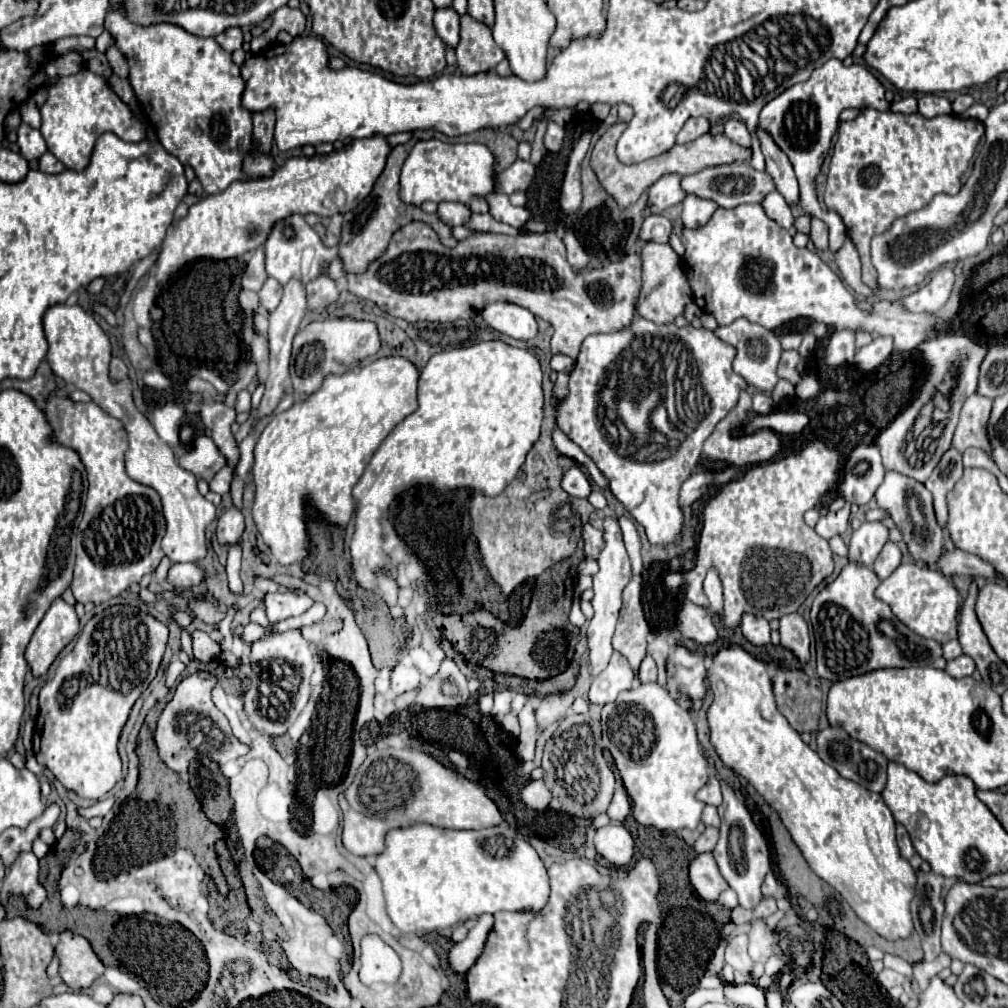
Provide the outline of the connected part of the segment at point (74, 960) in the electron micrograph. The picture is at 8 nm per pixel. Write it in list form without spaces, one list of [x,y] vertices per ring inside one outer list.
[[[71,931],[59,933],[55,955],[59,959],[59,975],[71,989],[89,987],[105,969],[89,941]]]

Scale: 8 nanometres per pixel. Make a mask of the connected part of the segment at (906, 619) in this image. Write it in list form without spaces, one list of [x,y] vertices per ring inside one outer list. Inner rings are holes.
[[[903,563],[891,573],[891,577],[881,581],[875,595],[877,599],[885,601],[897,615],[897,619],[903,621],[917,635],[925,639],[935,639],[941,645],[957,639],[957,609],[963,599],[959,597],[953,581],[943,573],[915,563]]]

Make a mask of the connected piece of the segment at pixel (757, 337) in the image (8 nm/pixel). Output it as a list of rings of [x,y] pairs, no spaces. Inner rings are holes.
[[[737,319],[731,325],[717,327],[715,329],[715,335],[721,341],[725,341],[725,343],[729,343],[729,345],[733,345],[737,349],[737,357],[733,361],[733,371],[735,373],[739,373],[747,383],[755,385],[757,389],[761,389],[765,393],[771,393],[775,389],[775,385],[779,381],[777,379],[777,373],[775,373],[777,371],[777,361],[779,361],[777,359],[777,353],[781,357],[781,351],[783,349],[781,349],[781,343],[779,343],[779,339],[777,339],[777,335],[773,331],[769,331],[763,325],[757,325],[753,321]]]

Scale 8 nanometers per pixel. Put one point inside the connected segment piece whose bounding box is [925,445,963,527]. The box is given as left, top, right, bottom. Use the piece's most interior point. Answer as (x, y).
(948, 472)

